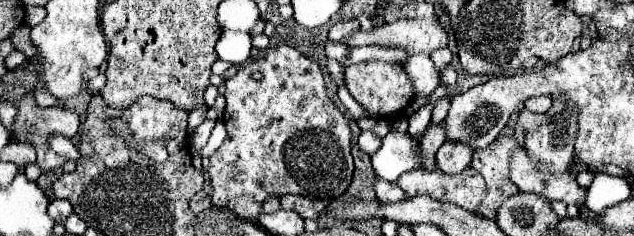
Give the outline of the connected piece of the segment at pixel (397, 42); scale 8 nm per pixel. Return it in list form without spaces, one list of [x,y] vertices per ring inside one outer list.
[[[399,19],[395,23],[375,27],[371,33],[357,31],[349,37],[347,47],[385,45],[405,49],[407,55],[425,53],[447,47],[447,33],[435,19]]]

